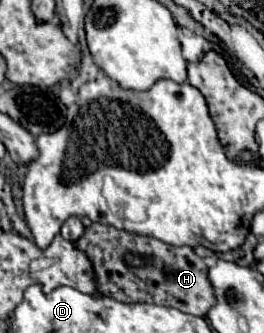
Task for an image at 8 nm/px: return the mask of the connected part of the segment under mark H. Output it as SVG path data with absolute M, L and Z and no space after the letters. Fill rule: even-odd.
M93 223L85 235L75 241L75 247L87 255L95 271L97 291L123 303L157 303L175 307L183 313L205 317L215 305L213 287L207 279L207 265L193 247L171 247L153 237L143 237L129 231L119 231L111 225ZM135 253L149 259L145 265L127 265L125 255Z

